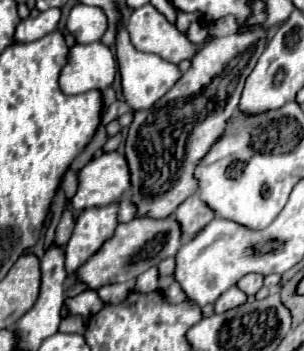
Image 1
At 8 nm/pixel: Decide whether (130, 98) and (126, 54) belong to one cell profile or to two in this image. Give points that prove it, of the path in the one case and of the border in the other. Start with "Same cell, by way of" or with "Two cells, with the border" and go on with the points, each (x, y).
Same cell, by way of (131, 75)

